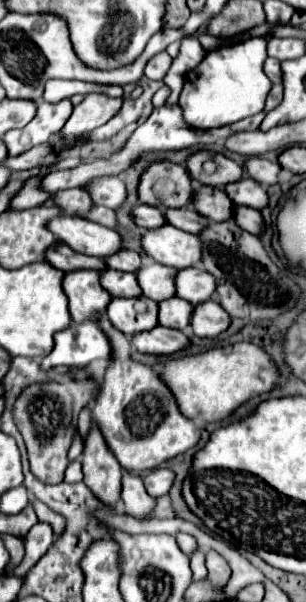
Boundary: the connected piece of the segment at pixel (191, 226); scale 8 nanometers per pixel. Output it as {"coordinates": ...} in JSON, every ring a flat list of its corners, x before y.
{"coordinates":[[168,208,166,214,170,214,170,216,166,216,166,218,168,218,168,222,170,222,172,226,182,228,182,230,188,230,188,232,194,232,194,234,202,232,202,230,210,224,210,220,202,218,202,216,198,214,198,210,194,210,194,208,178,208,178,210,170,210,170,208]]}

